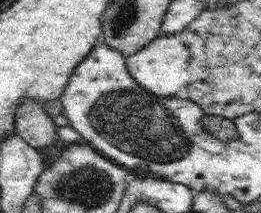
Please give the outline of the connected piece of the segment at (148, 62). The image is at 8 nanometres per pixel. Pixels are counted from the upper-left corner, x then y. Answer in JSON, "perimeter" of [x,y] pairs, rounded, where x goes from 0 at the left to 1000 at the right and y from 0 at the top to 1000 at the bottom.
{"perimeter":[[[617,155],[582,197],[479,277],[498,357],[598,451],[674,451],[732,380],[728,230],[686,160]]]}

